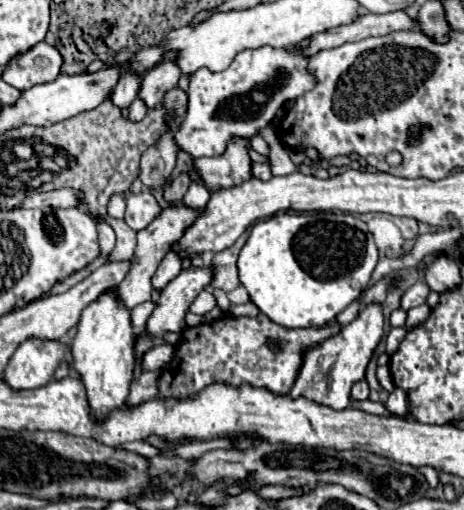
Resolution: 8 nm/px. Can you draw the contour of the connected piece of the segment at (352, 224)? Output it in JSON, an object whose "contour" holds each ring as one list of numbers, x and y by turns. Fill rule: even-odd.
{"contour":[[280,211,252,227,238,257,238,273,252,303,268,319,300,329,324,327,358,299,370,283,376,263,378,249,362,219,340,211]]}

